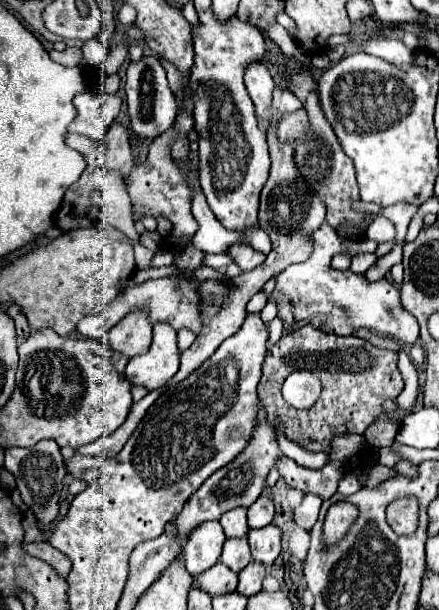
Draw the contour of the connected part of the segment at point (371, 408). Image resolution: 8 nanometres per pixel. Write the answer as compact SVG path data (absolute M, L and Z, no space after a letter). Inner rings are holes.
M305 326L301 330L285 334L269 350L263 362L263 376L257 390L269 422L275 424L279 420L289 440L299 442L305 450L321 450L329 454L331 442L335 438L335 428L345 426L353 434L365 434L365 430L383 414L383 404L387 400L397 400L403 390L403 378L397 370L395 352L375 348L373 344L359 340L357 336L329 336L321 330ZM309 368L313 368L311 372L319 376L323 392L315 406L297 410L283 400L281 386L291 372Z

